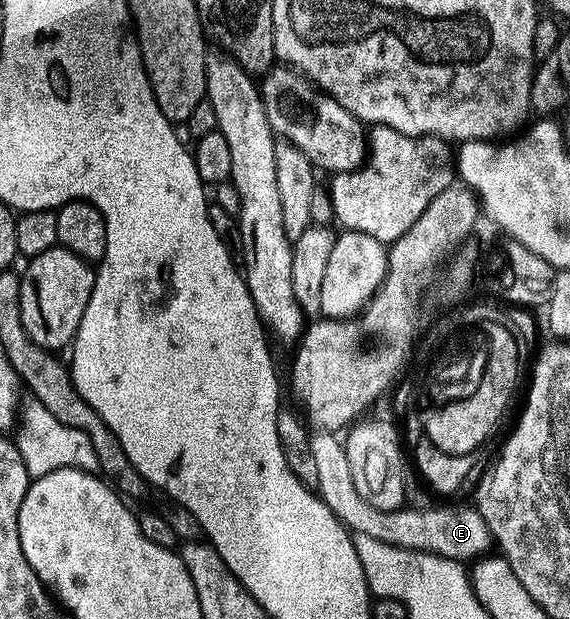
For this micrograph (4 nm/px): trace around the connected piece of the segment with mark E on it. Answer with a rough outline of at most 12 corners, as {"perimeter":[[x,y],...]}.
{"perimeter":[[311,436],[317,494],[354,534],[474,562],[493,548],[478,508],[377,510],[344,441]]}

